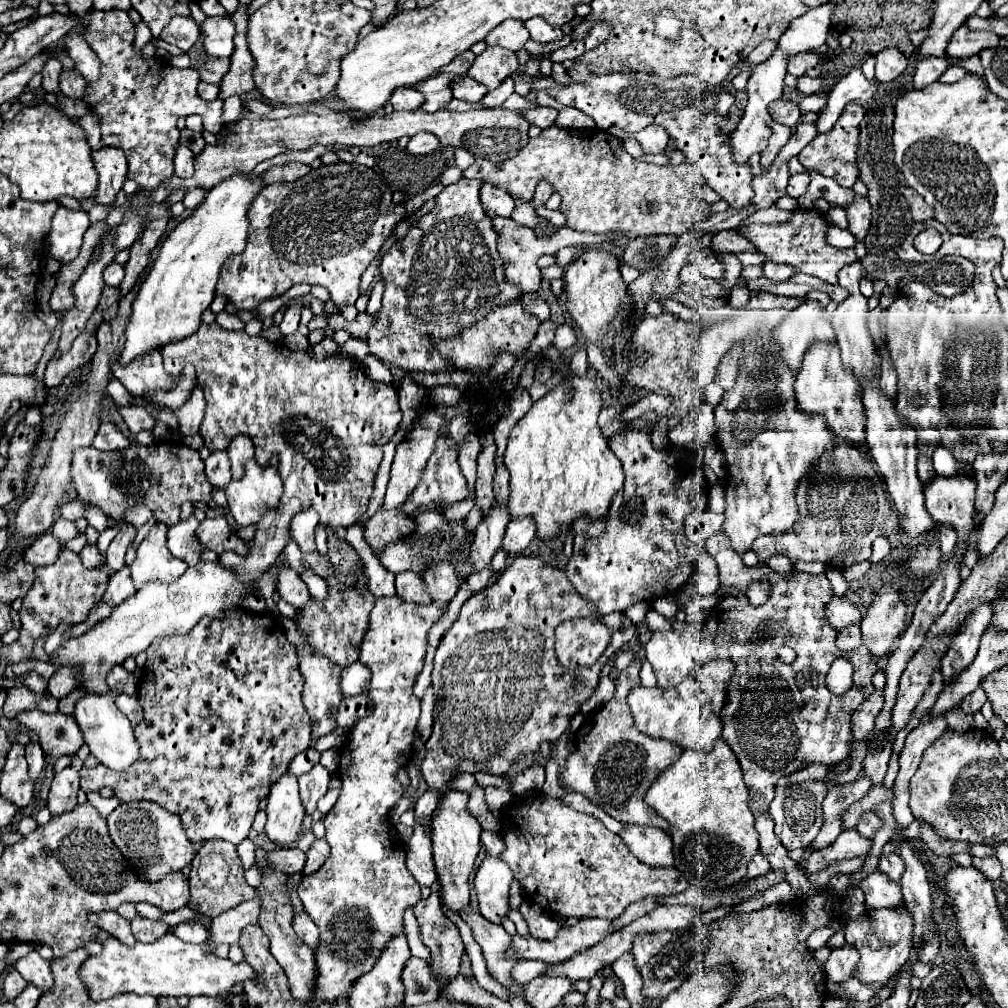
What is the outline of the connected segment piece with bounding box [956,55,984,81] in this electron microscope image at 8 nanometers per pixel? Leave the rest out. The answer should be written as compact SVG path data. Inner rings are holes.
M966 57L966 59L960 59L956 63L958 67L962 67L966 73L972 73L972 75L978 75L982 81L984 81L984 71L982 71L982 65L980 65L980 57Z

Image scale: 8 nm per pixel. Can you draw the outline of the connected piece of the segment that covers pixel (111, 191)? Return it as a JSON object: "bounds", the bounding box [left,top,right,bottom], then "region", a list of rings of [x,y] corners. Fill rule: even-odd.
{"bounds":[92,147,128,207],"region":[[[108,147],[92,151],[92,157],[96,171],[100,175],[94,203],[102,207],[114,207],[118,193],[126,181],[128,161],[124,159],[124,153],[120,149],[108,149]]]}

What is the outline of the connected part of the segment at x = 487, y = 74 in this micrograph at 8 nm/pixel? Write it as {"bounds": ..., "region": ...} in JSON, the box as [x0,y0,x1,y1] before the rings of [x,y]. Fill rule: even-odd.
{"bounds":[468,47,518,91],"region":[[[486,47],[486,51],[480,57],[476,57],[472,67],[468,69],[468,77],[486,85],[492,91],[516,69],[518,69],[516,53],[502,47]]]}

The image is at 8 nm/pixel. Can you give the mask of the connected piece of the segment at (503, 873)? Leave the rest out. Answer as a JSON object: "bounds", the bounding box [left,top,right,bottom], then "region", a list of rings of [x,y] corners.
{"bounds":[474,857,512,925],"region":[[[484,857],[474,877],[474,889],[478,907],[484,919],[500,925],[508,913],[508,889],[512,883],[512,871],[502,859]]]}

